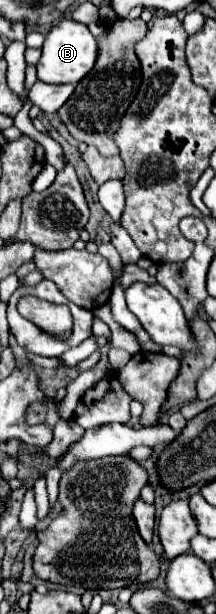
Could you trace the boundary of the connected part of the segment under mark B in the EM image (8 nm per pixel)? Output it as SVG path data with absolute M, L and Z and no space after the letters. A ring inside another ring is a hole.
M61 19L57 25L51 27L49 35L43 43L43 55L37 65L37 77L43 83L63 85L63 83L79 83L95 65L99 47L87 25L77 23L73 19Z

